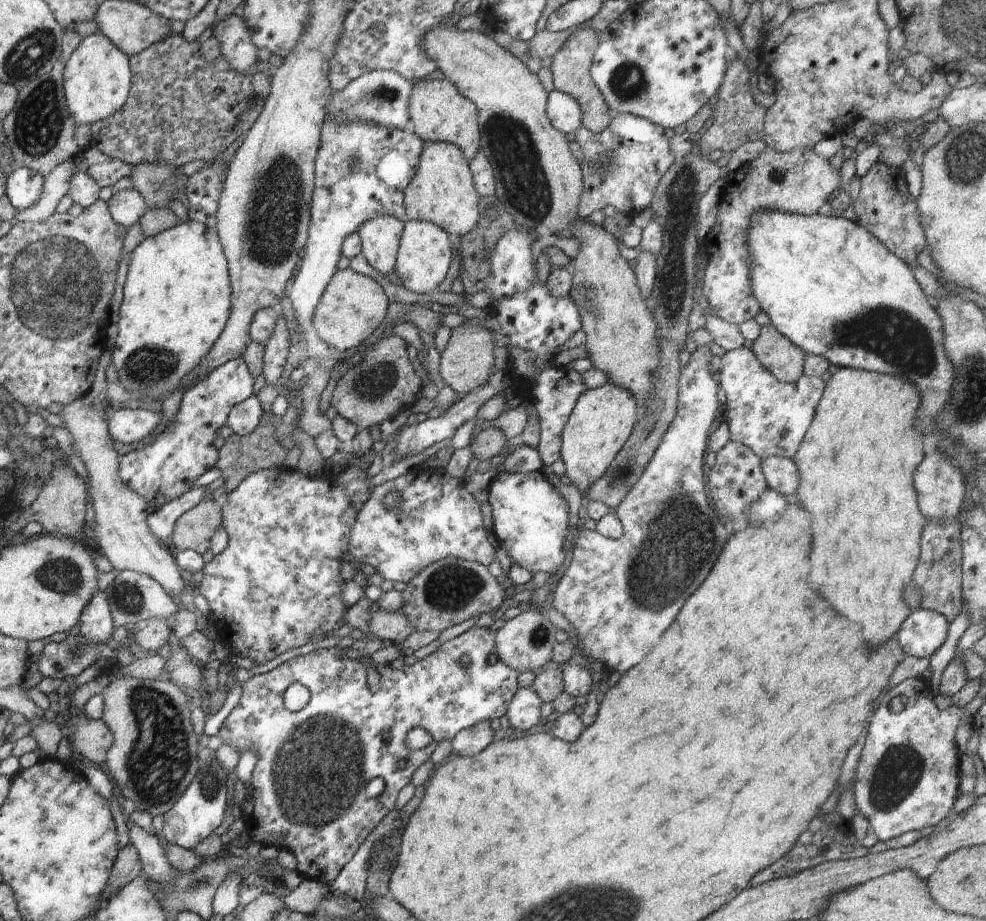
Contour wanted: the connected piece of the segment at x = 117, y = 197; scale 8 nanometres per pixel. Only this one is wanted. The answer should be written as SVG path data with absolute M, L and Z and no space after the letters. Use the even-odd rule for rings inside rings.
M134 188L115 190L107 201L110 216L124 228L136 224L148 209L144 197Z

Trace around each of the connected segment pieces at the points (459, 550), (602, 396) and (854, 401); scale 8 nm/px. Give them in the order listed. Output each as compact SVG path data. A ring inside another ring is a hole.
M435 465L413 467L401 477L373 488L370 498L363 504L353 524L348 551L356 560L376 568L377 580L385 579L390 582L409 583L429 564L446 557L456 557L463 561L474 561L488 566L496 560L496 550L486 536L480 506L475 496L465 489L462 480L452 478L446 470ZM390 492L398 492L400 500L396 507L386 509L382 499Z
M610 383L595 389L586 389L577 400L574 410L561 434L561 457L564 461L570 484L576 486L581 494L599 478L620 450L639 419L637 402L631 392Z
M838 367L825 383L825 389L814 413L814 418L808 427L804 440L800 443L796 456L792 459L799 470L800 477L796 496L798 496L800 504L810 512L812 528L814 528L814 544L812 544L812 556L810 556L810 566L812 566L810 568L810 580L820 588L822 596L832 604L832 608L836 608L836 612L862 624L864 638L868 640L870 646L878 646L884 640L888 640L894 632L898 632L898 628L912 612L902 600L900 590L904 590L904 586L908 582L911 584L913 572L919 559L921 532L924 525L929 521L918 506L918 495L913 485L914 471L928 450L927 436L920 427L917 427L917 412L920 405L921 400L917 388L903 378L889 374L876 374L862 369Z

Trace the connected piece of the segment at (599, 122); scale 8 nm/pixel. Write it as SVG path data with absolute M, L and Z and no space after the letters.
M577 28L577 31L564 43L564 46L553 56L552 70L554 88L569 94L576 100L582 111L583 124L593 133L608 128L612 117L612 109L606 104L604 97L597 90L591 77L591 64L598 46L598 33L594 29Z

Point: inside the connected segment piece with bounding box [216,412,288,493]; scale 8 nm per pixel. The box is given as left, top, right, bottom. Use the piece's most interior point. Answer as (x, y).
(240, 456)

